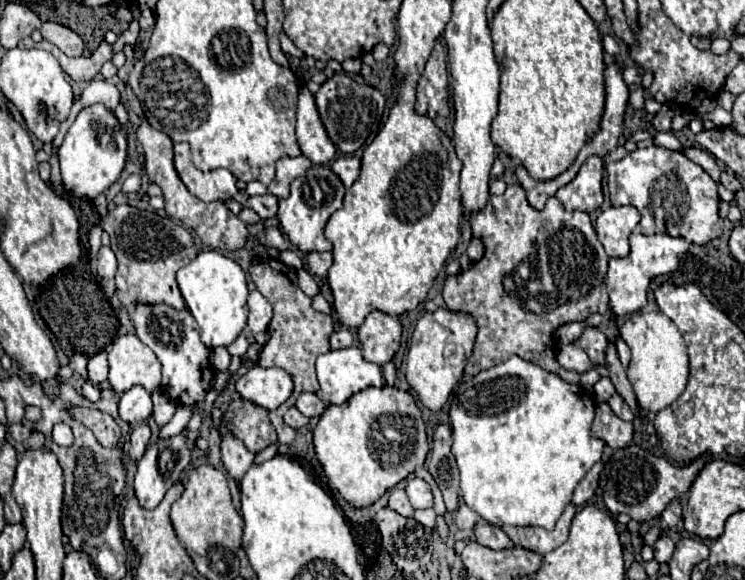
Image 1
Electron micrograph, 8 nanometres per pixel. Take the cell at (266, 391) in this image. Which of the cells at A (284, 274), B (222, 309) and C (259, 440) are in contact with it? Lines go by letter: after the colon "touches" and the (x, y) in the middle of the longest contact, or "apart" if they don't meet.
A: touches (285, 371)
B: apart
C: touches (254, 403)

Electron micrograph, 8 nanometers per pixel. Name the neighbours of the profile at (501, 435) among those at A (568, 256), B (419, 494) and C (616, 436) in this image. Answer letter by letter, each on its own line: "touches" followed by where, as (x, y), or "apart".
A: touches (527, 361)
B: apart
C: touches (591, 424)

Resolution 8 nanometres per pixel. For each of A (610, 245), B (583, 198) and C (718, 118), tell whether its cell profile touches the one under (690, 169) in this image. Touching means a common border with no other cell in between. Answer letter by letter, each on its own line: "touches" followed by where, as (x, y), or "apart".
A: touches (631, 205)
B: touches (604, 178)
C: apart

